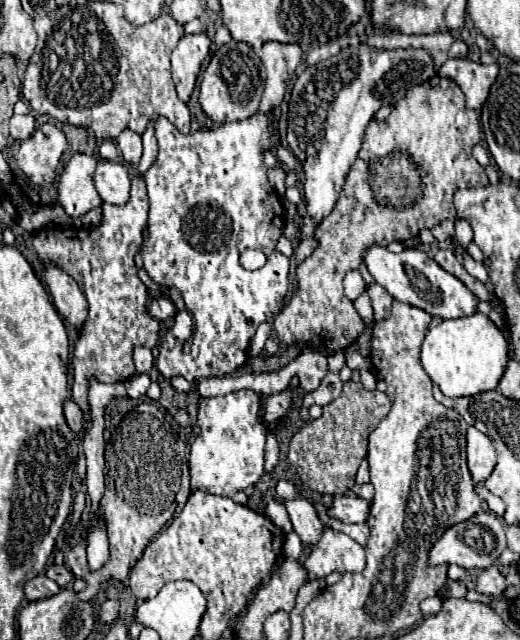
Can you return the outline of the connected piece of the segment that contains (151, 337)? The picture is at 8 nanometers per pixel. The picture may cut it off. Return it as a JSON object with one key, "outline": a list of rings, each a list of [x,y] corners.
{"outline":[[[141,177],[131,181],[131,199],[117,207],[103,203],[103,219],[93,229],[43,229],[33,237],[37,255],[71,275],[89,301],[89,317],[79,331],[73,351],[73,401],[89,411],[87,391],[89,381],[119,383],[135,375],[133,347],[155,349],[159,343],[159,321],[149,315],[149,291],[137,277],[135,255],[143,243],[143,229],[147,227],[147,191]]]}

